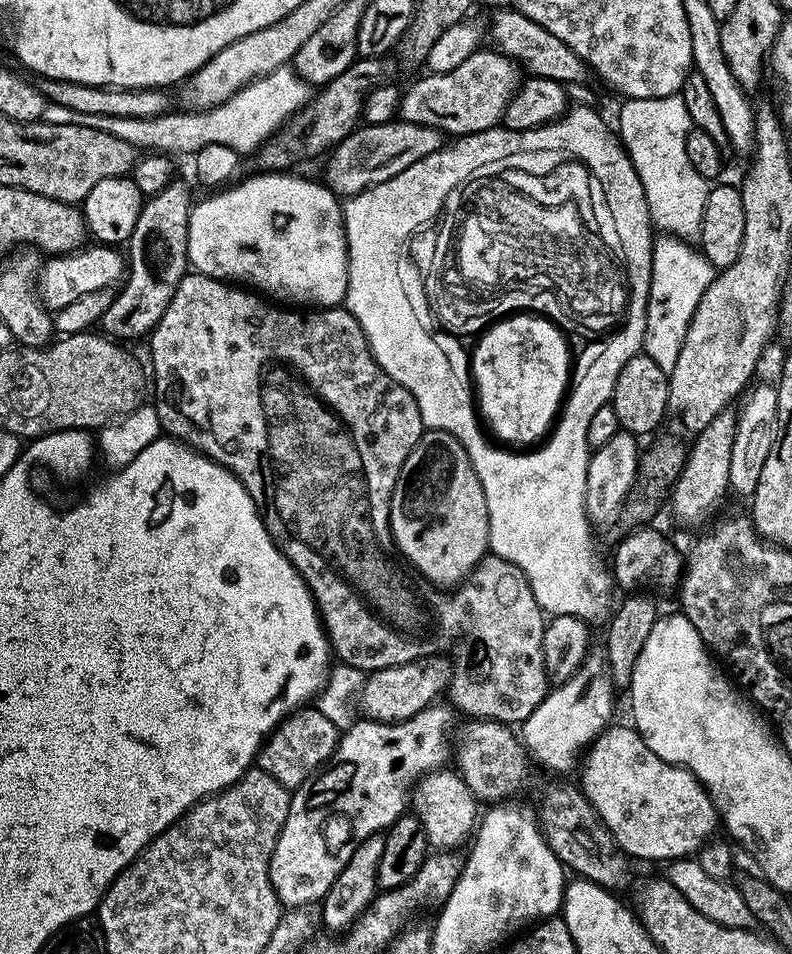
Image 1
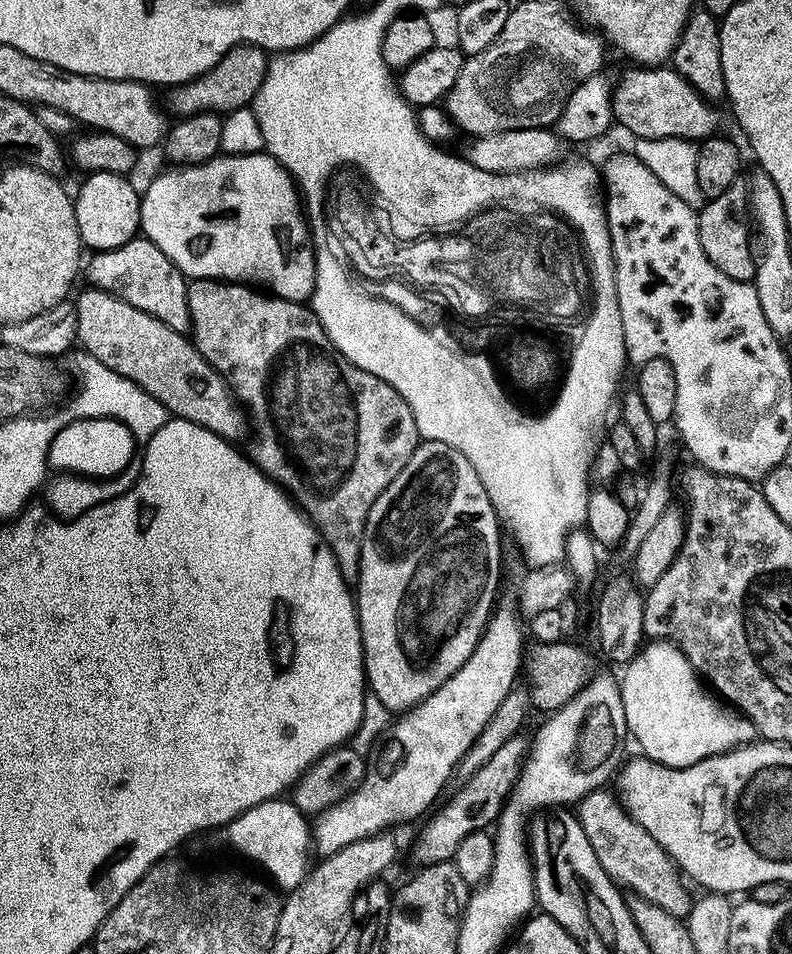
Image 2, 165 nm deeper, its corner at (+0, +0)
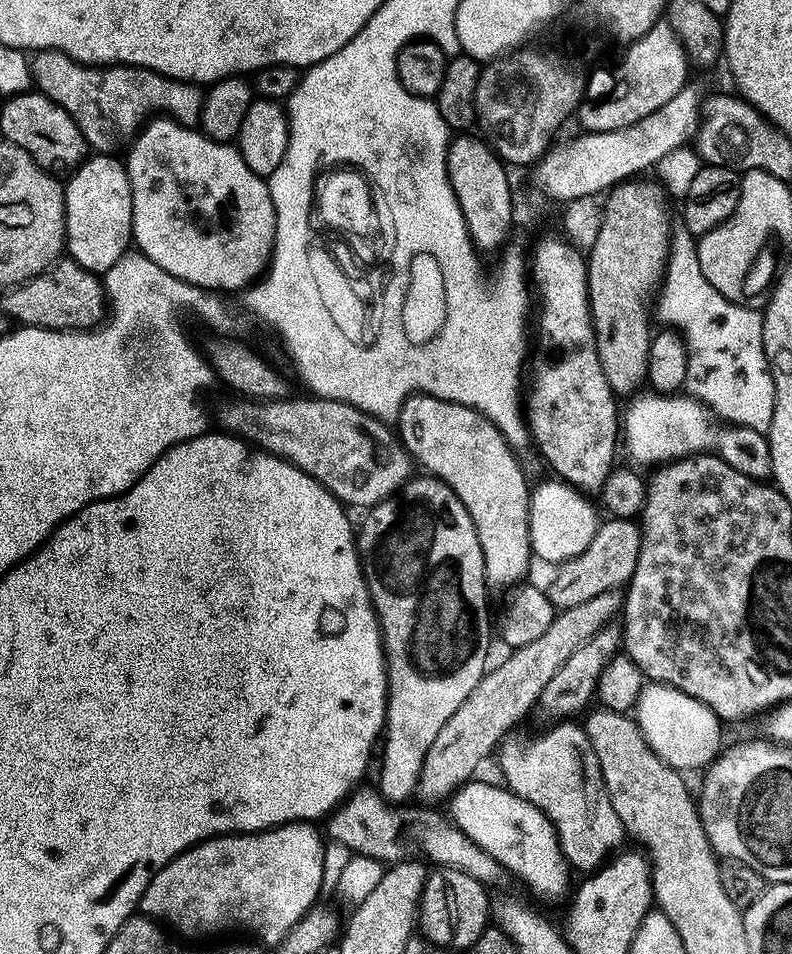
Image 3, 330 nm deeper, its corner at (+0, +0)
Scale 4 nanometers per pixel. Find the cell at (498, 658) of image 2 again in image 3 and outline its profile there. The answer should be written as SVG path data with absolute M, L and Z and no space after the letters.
M417 394L407 396L400 407L398 417L398 439L417 465L425 473L438 477L466 506L470 518L476 527L476 533L484 555L484 575L489 585L504 588L507 584L516 586L529 575L529 560L533 557L530 538L530 483L524 477L524 468L520 465L517 453L504 435L478 410L462 406L458 402L443 400L437 396Z

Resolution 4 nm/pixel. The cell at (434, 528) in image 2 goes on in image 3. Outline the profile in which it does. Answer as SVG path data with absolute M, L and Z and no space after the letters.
M431 474L413 475L396 495L367 509L365 516L368 517L358 524L356 551L360 554L360 568L364 571L364 581L372 599L372 609L376 611L376 621L380 624L380 636L384 640L384 666L388 670L388 709L384 715L384 731L382 733L384 757L380 760L378 791L390 805L400 806L403 805L403 800L414 796L416 783L420 780L422 762L426 758L430 746L434 746L434 738L438 738L438 734L442 731L442 726L446 726L450 714L454 714L454 710L458 710L458 706L462 706L462 702L466 702L466 698L470 698L474 686L478 686L478 682L484 677L486 669L489 667L488 647L492 644L492 636L494 640L494 620L488 617L490 585L484 575L484 555L474 522L470 518L466 506L462 506L458 494L454 494L454 490L450 490L450 486L446 486L446 482L442 482L438 477Z

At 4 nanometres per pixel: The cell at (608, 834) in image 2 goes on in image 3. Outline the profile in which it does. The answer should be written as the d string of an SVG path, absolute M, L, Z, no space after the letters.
M576 722L553 723L556 725L541 736L527 736L526 733L520 732L521 730L513 731L500 741L498 757L500 756L500 772L505 780L503 783L508 791L542 810L542 814L546 814L548 821L556 827L556 837L560 839L560 848L564 852L565 860L575 871L577 868L578 871L584 872L580 874L591 874L623 845L620 843L626 840L626 833L611 805L591 740L579 723L572 723Z

